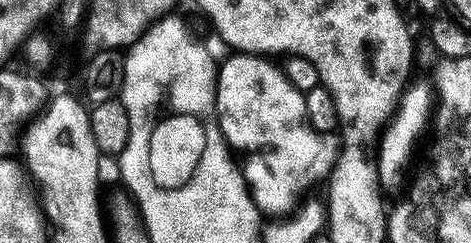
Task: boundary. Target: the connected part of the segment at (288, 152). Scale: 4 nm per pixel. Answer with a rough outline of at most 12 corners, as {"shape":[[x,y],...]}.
{"shape":[[234,53],[214,109],[259,212],[282,217],[334,168],[277,62]]}

